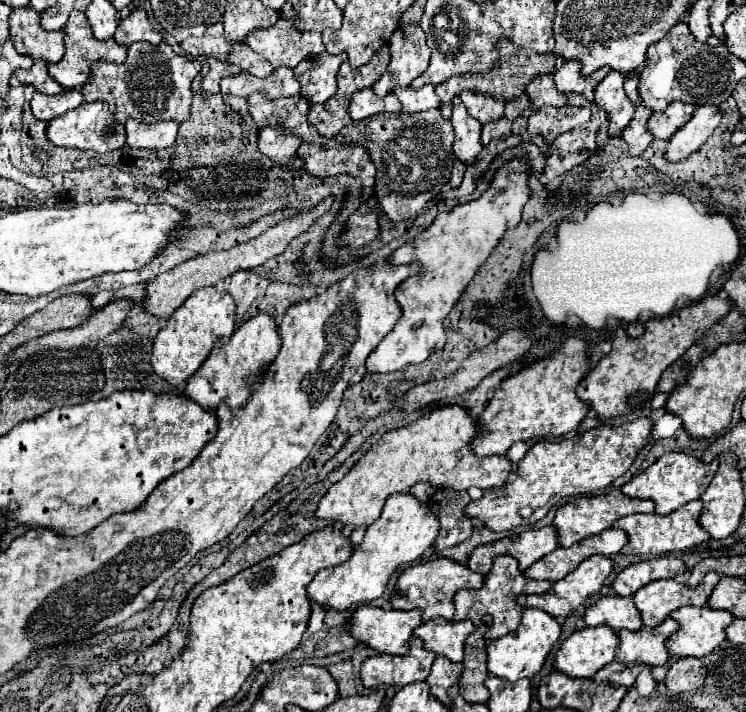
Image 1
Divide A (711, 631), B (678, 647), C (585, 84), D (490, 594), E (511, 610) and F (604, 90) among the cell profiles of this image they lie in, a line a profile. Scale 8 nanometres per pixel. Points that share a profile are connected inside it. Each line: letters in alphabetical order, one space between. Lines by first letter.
A B
C
D E
F

